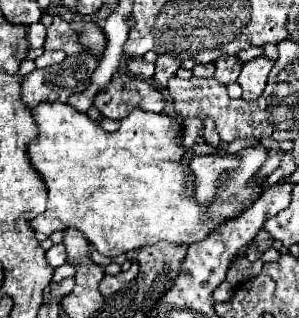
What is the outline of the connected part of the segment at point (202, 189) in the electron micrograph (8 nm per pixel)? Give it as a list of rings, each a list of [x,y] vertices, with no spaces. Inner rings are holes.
[[[219,152],[200,155],[189,164],[195,172],[195,200],[201,208],[209,210],[217,192],[217,180],[225,168],[237,168],[241,164],[237,156],[223,155]]]

